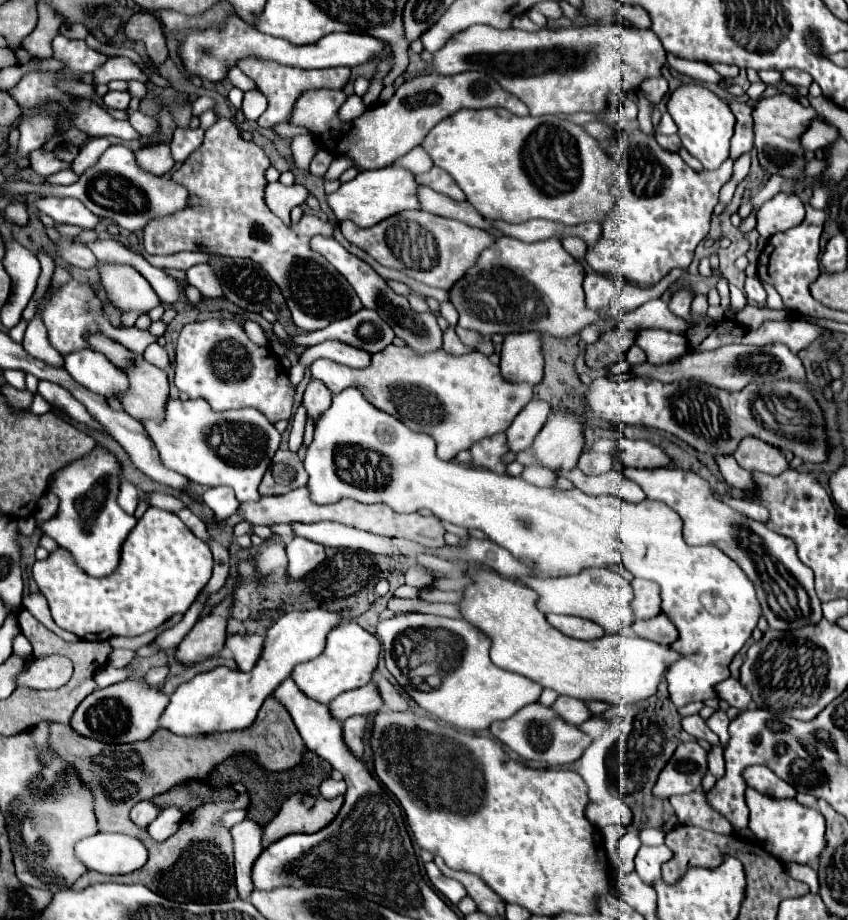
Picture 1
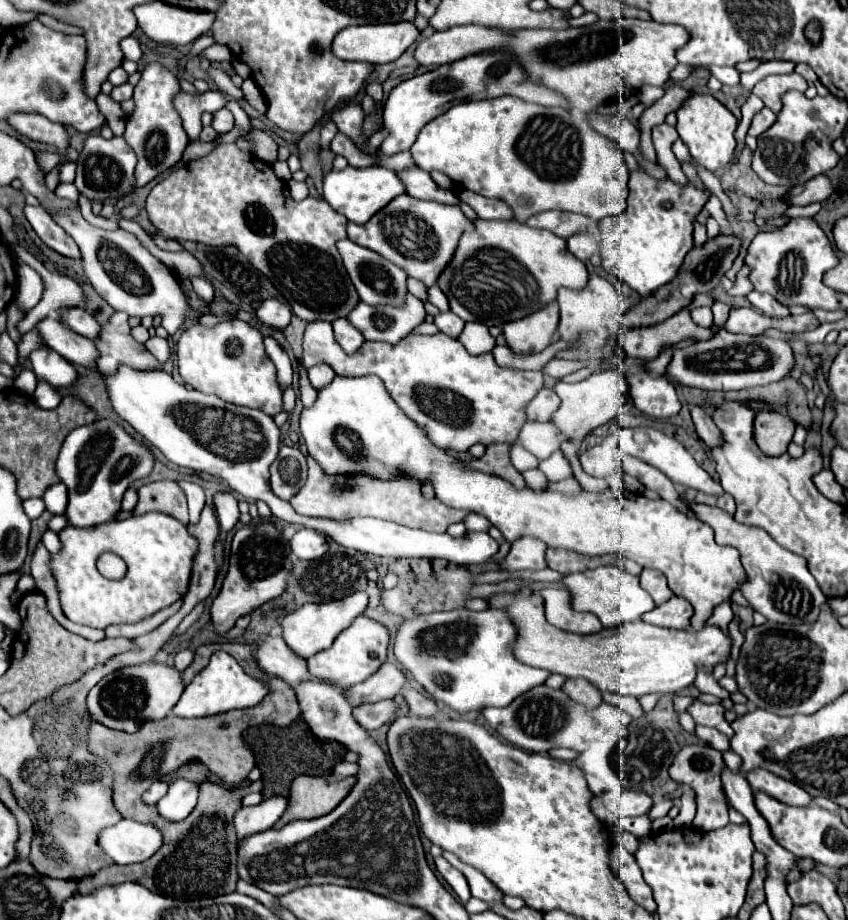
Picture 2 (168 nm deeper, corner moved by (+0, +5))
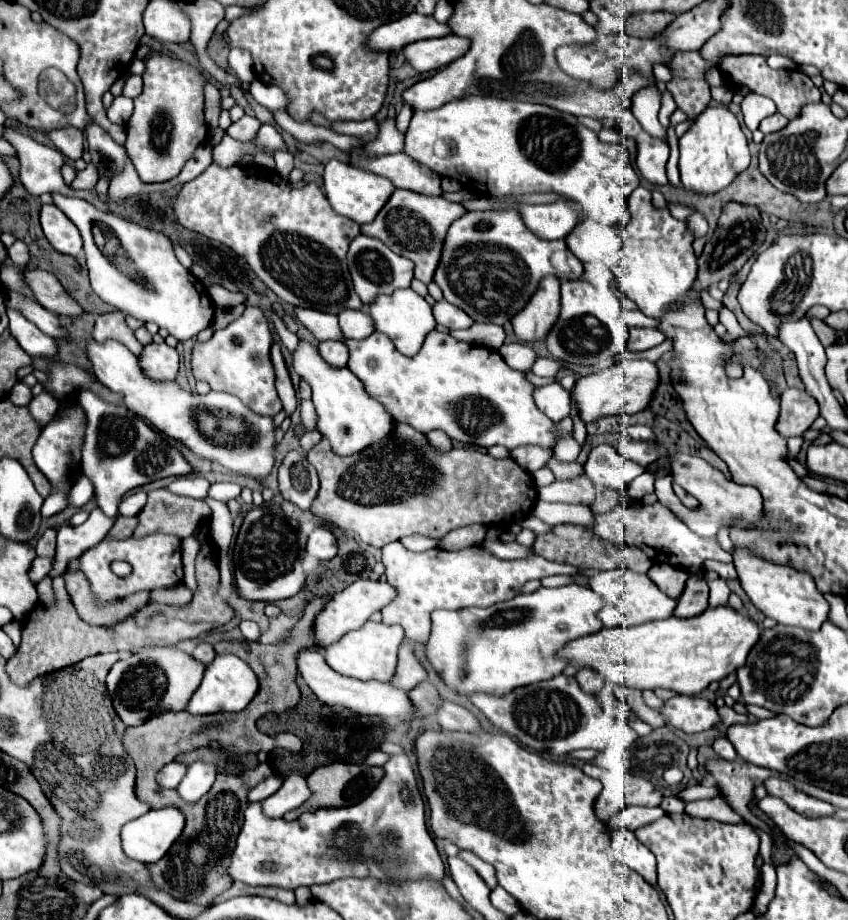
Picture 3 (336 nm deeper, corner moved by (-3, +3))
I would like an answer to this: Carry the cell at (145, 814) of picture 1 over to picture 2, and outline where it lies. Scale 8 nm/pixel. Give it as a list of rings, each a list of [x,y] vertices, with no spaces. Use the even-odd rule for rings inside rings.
[[[154,781],[152,787],[144,793],[142,801],[144,801],[146,805],[156,805],[156,803],[166,795],[166,791],[168,791],[168,785],[166,785],[164,781]]]

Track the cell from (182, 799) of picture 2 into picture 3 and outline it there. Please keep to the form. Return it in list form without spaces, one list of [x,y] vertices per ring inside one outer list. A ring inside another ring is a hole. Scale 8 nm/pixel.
[[[195,761],[189,767],[189,771],[183,777],[183,781],[179,783],[177,791],[185,801],[193,803],[193,801],[197,801],[201,795],[205,795],[211,789],[211,785],[215,783],[215,777],[217,777],[217,765],[215,763]]]

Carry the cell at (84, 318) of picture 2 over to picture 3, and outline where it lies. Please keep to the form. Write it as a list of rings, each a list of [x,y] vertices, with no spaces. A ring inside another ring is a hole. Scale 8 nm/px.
[[[41,269],[23,271],[23,283],[31,289],[33,297],[45,309],[59,313],[59,315],[81,315],[83,313],[81,305],[65,293],[57,277],[49,275],[49,271],[41,271]]]

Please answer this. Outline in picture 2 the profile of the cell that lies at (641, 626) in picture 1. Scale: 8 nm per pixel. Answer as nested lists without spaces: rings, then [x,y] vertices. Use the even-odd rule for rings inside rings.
[[[672,597],[670,601],[654,607],[650,613],[644,613],[640,619],[650,625],[668,627],[668,629],[688,629],[692,617],[692,607],[682,597]]]

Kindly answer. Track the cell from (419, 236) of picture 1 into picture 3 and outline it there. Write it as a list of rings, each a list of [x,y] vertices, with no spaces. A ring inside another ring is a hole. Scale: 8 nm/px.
[[[395,189],[385,207],[377,213],[375,221],[361,225],[361,233],[369,237],[381,239],[389,245],[397,255],[407,257],[415,263],[415,277],[423,283],[431,283],[433,273],[437,269],[441,247],[449,225],[465,213],[465,207],[459,203],[449,203],[443,197],[425,197],[415,191]]]

